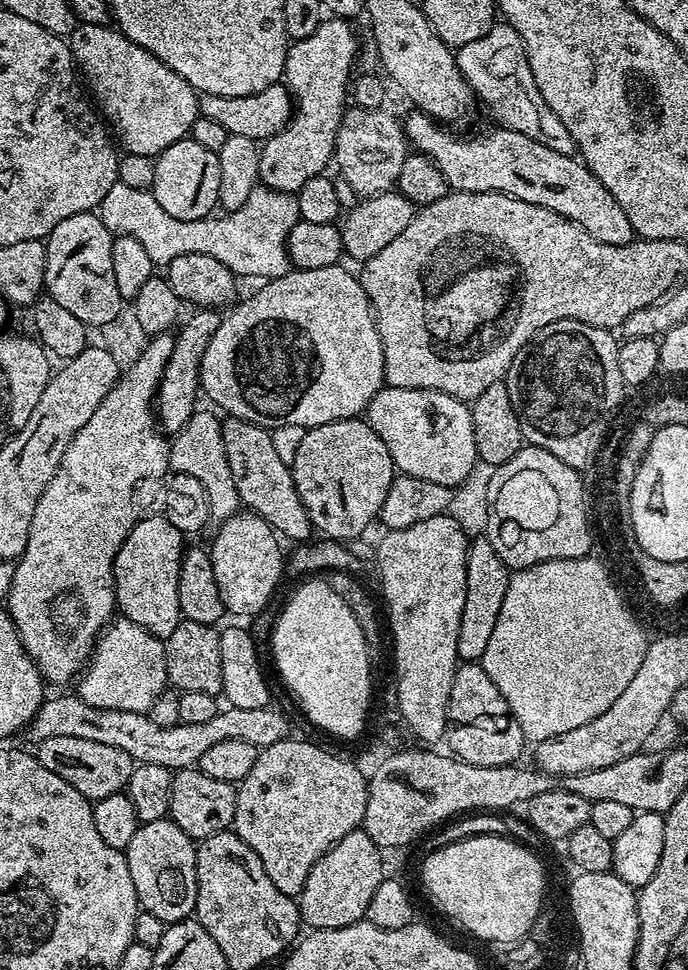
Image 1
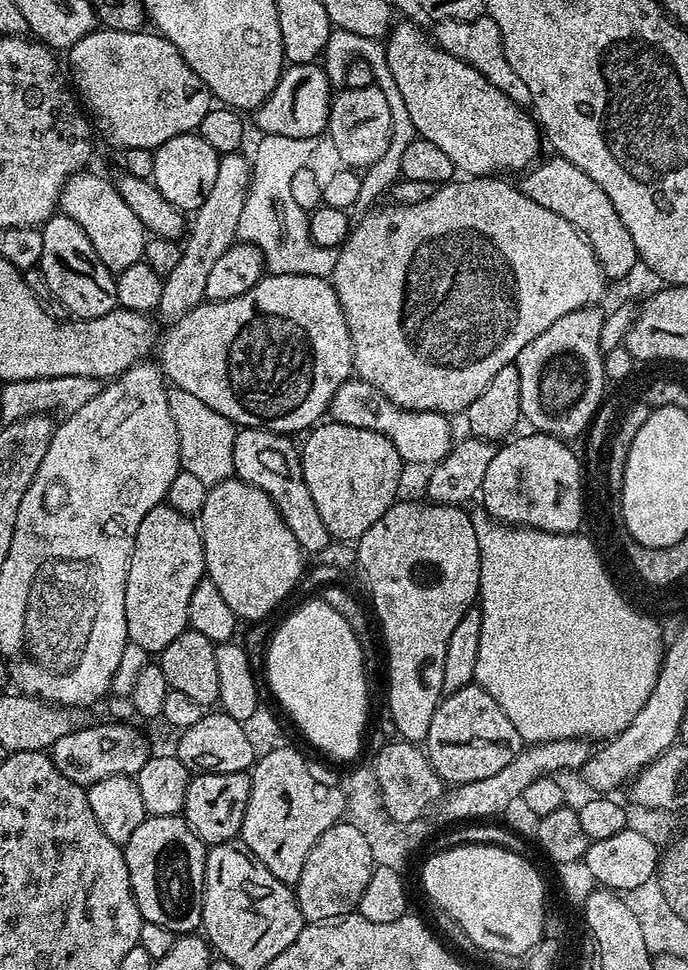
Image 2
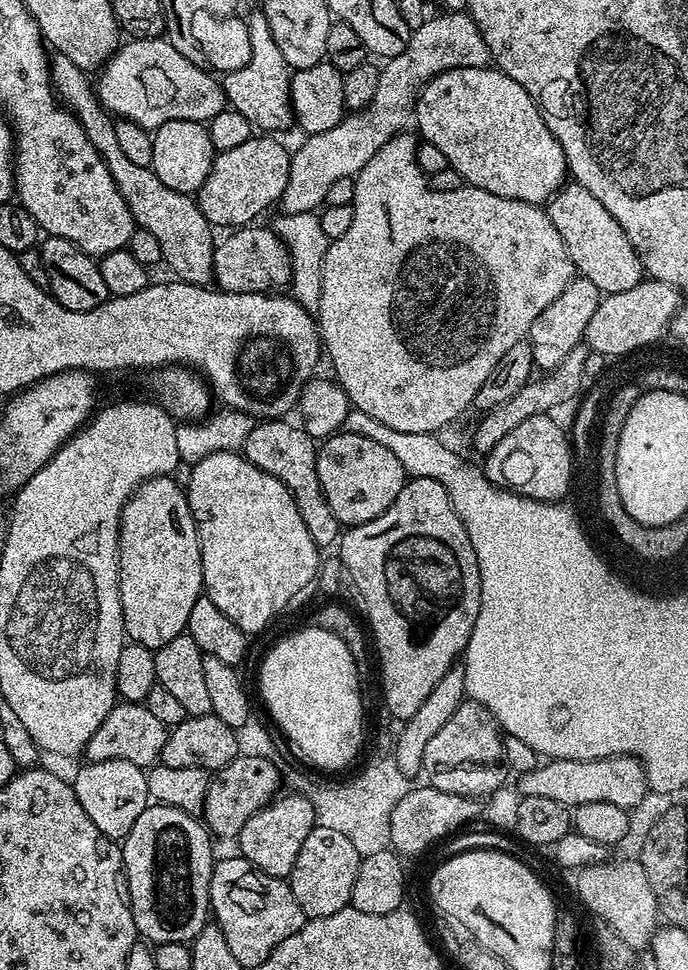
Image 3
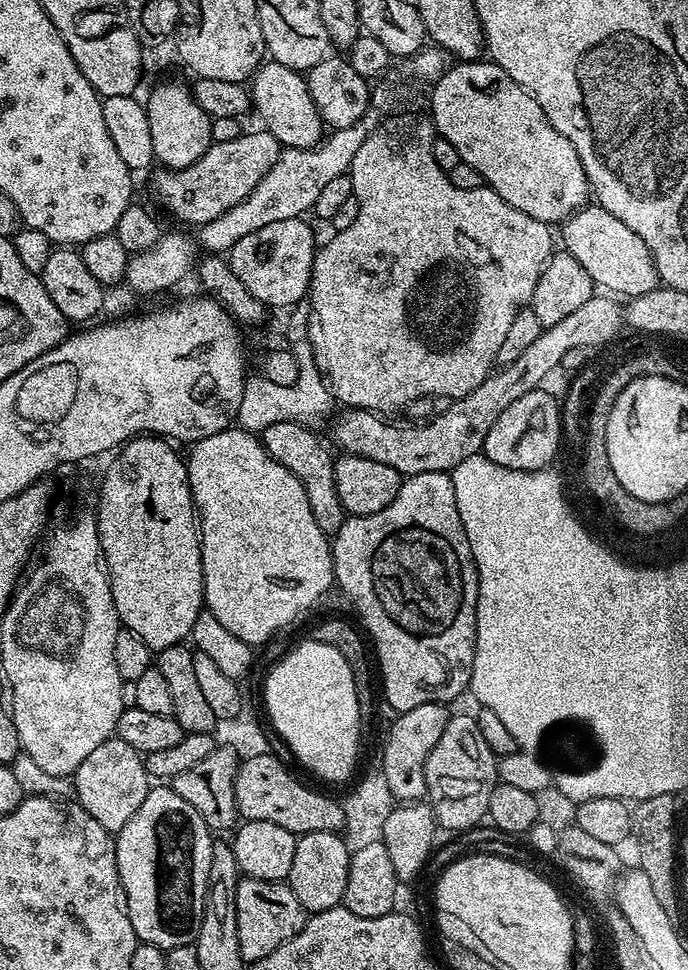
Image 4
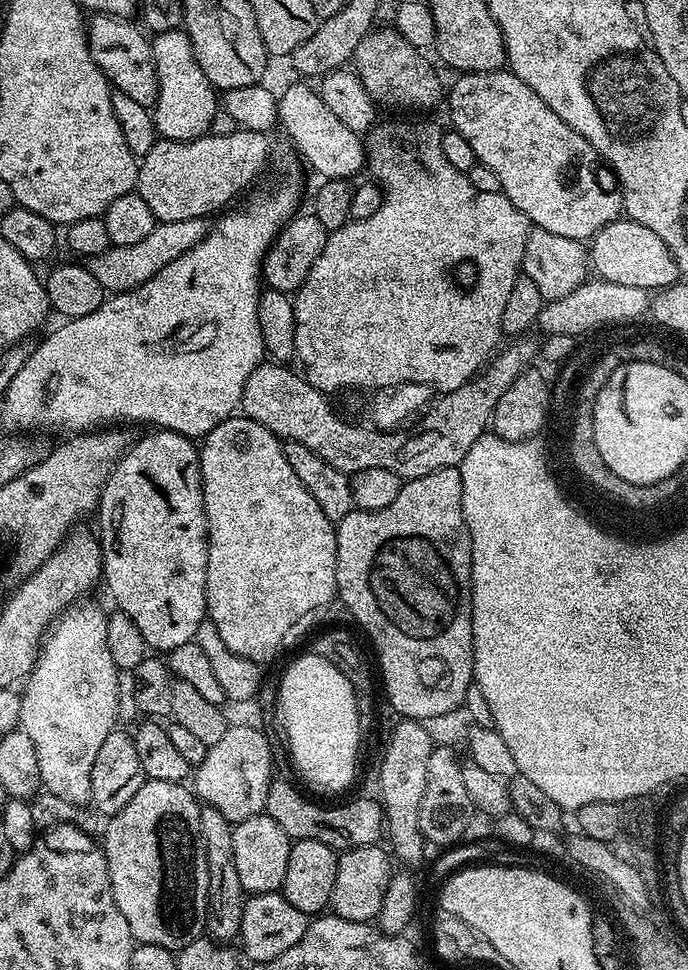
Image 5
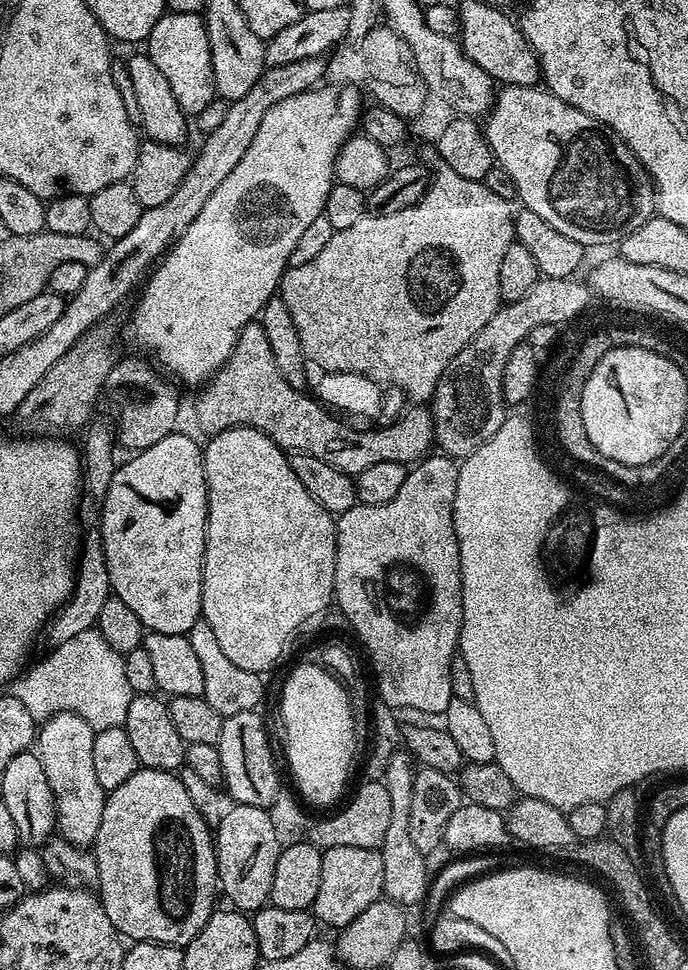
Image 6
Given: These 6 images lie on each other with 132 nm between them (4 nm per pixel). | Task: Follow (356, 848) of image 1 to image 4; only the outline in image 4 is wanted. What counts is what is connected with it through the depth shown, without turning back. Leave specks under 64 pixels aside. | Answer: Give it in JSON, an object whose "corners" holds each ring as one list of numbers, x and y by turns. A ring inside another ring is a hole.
{"corners":[[305,832,297,839,294,863,290,866,286,883,294,890,294,898,302,902,305,912,315,914,341,907,351,861,352,852,340,832]]}

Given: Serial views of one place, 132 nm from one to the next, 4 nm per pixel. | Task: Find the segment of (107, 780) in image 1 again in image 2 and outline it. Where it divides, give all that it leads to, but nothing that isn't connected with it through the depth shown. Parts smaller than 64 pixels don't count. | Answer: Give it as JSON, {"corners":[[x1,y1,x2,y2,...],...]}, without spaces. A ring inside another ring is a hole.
{"corners":[[92,724,89,728,81,726,75,732,62,734,62,738,52,744,50,755,54,766,58,766,70,782,87,786,111,776,135,777,136,772,146,766,150,749,147,738,128,724]]}

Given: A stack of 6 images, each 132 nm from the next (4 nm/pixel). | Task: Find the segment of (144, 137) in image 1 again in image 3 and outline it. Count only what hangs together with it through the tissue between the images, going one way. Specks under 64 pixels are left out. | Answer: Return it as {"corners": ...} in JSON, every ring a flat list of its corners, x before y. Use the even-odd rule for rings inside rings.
{"corners":[[132,38,121,43,107,64,99,69,95,86,109,114,149,130,175,120,207,122,226,107,223,83,211,71,178,54,167,38]]}

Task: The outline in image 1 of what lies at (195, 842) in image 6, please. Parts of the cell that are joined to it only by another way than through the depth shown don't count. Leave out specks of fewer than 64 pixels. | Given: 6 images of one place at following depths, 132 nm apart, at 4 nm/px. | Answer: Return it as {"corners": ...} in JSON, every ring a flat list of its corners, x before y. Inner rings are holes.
{"corners":[[171,818,141,824,134,838,130,838,130,846,126,850,126,855,130,866,130,878,134,878,134,890,140,899,139,907,145,912,154,914,154,918,162,918,165,926,176,924,179,920,187,920,195,913,196,850,197,845]]}

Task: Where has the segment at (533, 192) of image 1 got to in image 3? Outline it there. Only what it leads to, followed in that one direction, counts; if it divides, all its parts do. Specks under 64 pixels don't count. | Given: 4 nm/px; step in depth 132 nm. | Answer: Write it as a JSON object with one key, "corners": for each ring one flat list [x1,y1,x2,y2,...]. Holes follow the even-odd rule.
{"corners":[[575,182,565,183,564,187,547,201,546,211,550,222,554,222,554,230,558,230,558,234,562,234,562,242,566,242,566,250,572,259,573,269,590,282,594,282,594,286,598,286,600,293,618,294,622,290,631,290,645,279,644,267,630,238,626,238,626,230,618,226,614,214,610,214,610,210,606,210,606,206,602,206,602,202,598,202,598,198,594,198,594,194,586,190,586,186]]}

